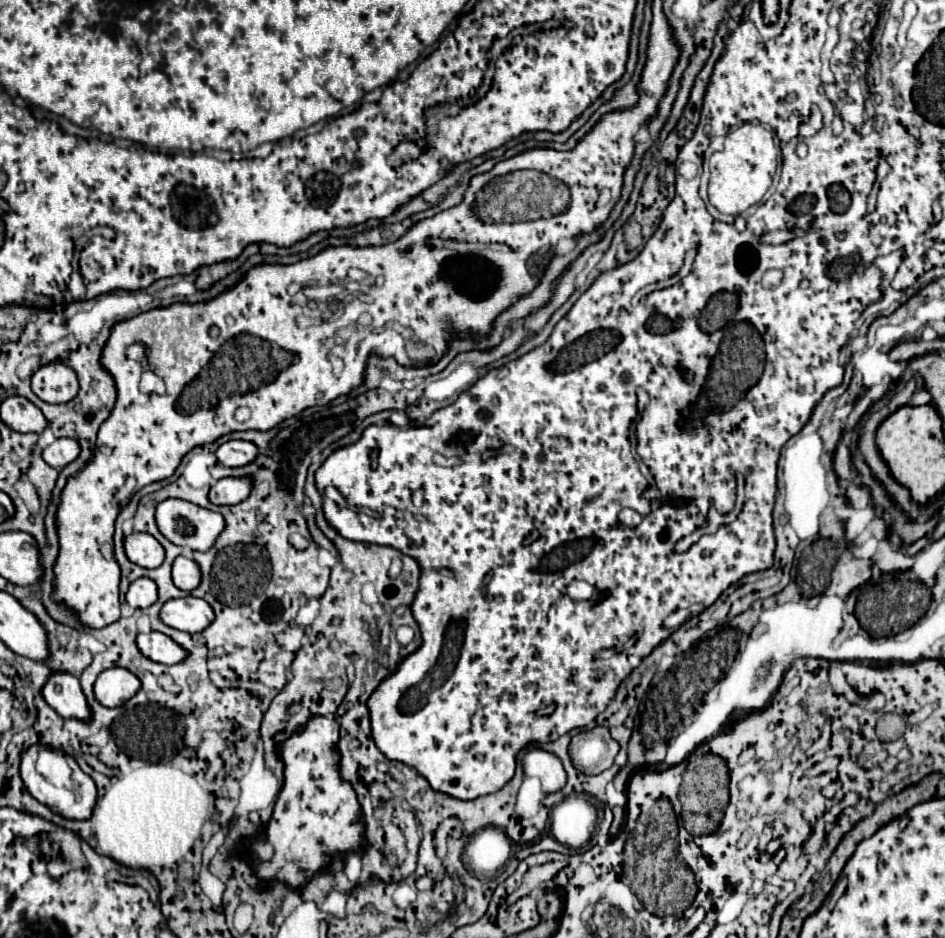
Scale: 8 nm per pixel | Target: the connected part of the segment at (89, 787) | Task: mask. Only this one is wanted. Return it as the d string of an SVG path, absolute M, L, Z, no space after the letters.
M34 745L34 747L30 747L26 753L22 753L20 773L22 773L22 781L24 781L26 789L30 791L30 795L32 795L34 799L38 799L42 805L50 807L54 813L62 815L64 819L74 819L74 821L90 819L90 815L92 815L92 811L94 811L94 807L96 807L96 797L98 797L96 785L94 785L94 781L90 779L90 775L86 775L86 773L78 767L78 763L76 763L72 757L66 755L66 761L68 761L68 765L74 769L74 779L80 783L80 787L78 787L78 793L74 793L74 791L70 791L70 789L66 789L66 787L56 787L56 785L52 785L50 781L46 781L42 775L38 775L38 771L36 771L38 753L40 753L40 745Z

